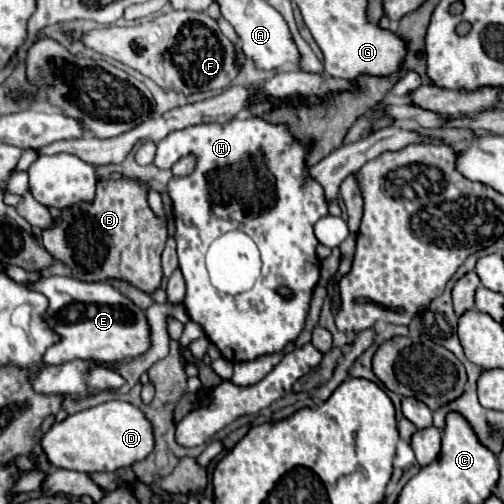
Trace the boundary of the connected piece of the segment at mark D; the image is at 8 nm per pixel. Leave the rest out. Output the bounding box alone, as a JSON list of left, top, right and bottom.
[42,400,154,472]

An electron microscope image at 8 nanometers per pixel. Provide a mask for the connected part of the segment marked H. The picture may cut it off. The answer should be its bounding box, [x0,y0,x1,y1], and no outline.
[154,116,328,362]

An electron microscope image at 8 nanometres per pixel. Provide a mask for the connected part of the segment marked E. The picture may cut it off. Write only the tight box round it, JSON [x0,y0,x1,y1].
[28,276,152,364]

